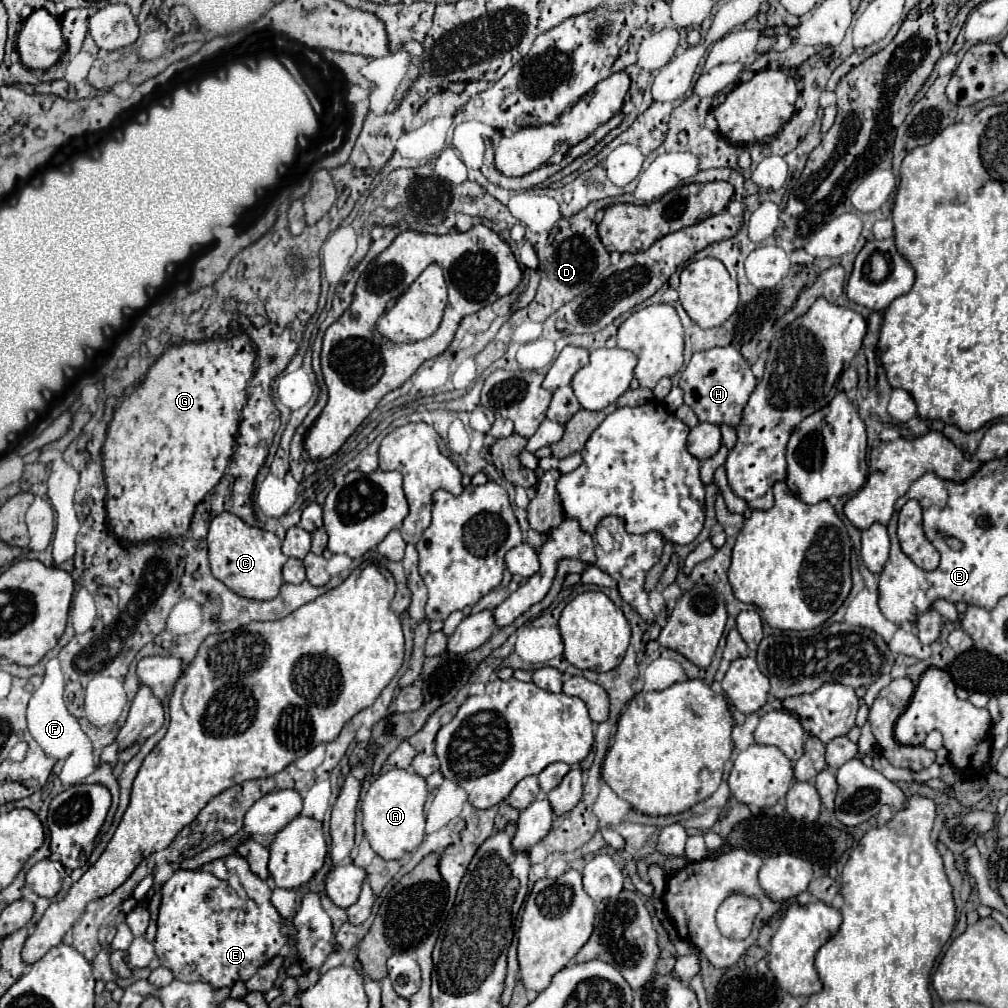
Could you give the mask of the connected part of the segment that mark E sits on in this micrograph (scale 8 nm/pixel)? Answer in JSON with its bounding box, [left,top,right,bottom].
[154,853,288,989]

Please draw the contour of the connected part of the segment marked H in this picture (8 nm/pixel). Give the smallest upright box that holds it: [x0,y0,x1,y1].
[680,347,758,427]

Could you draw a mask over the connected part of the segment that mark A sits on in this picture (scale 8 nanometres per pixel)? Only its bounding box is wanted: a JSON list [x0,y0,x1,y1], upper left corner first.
[362,769,428,859]

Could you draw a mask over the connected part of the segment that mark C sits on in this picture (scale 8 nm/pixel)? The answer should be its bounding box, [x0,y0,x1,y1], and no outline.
[208,513,286,599]

